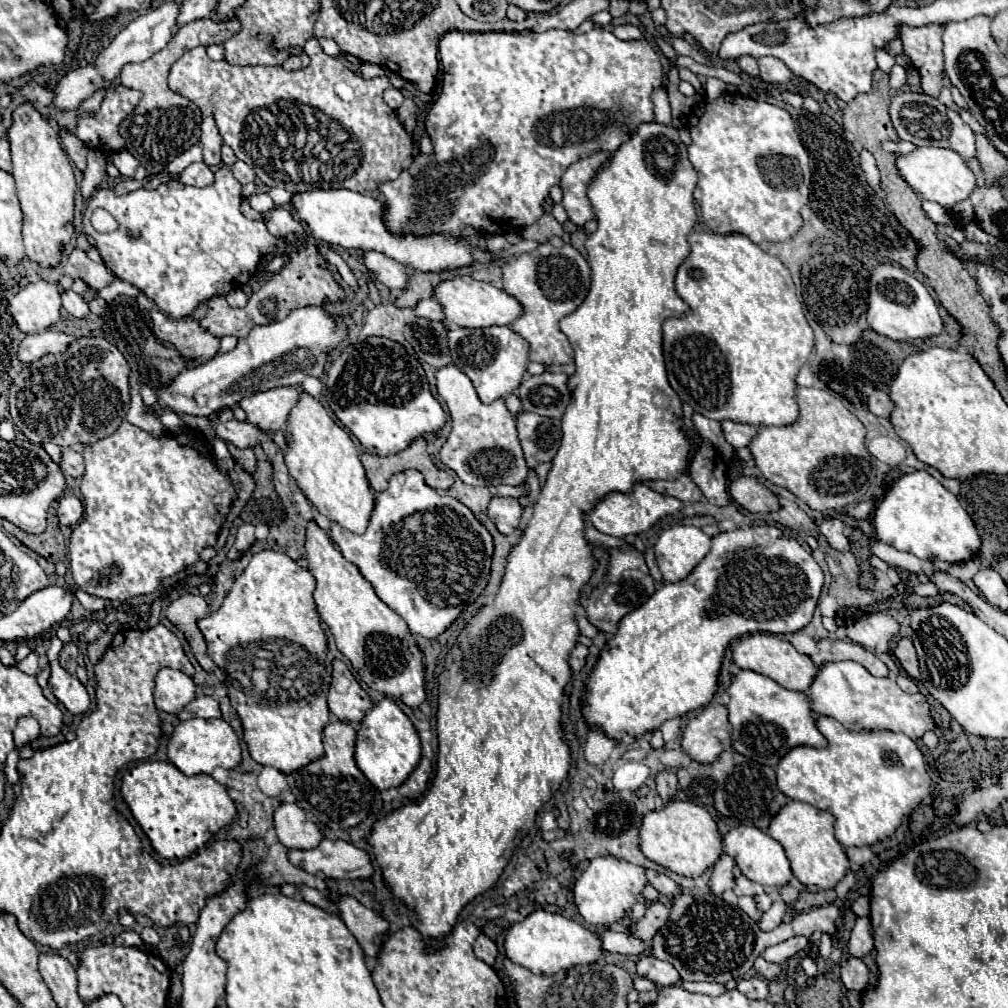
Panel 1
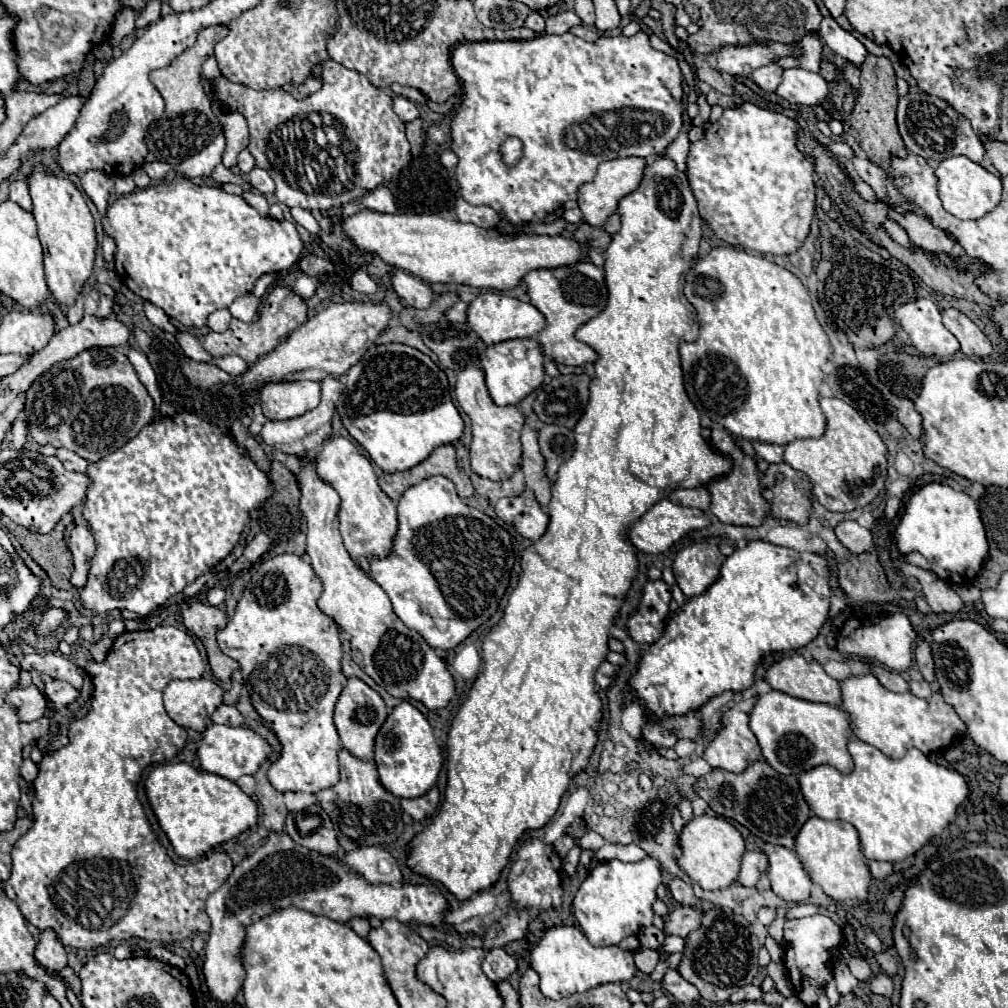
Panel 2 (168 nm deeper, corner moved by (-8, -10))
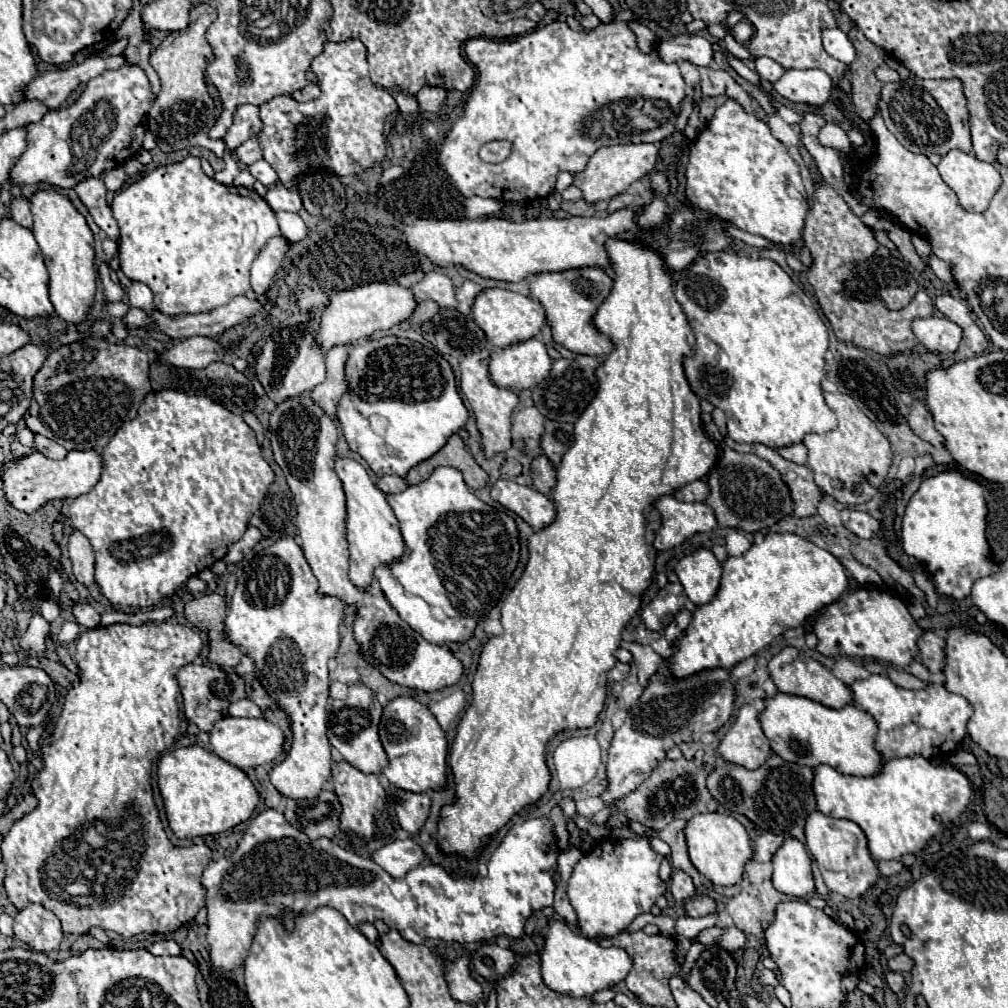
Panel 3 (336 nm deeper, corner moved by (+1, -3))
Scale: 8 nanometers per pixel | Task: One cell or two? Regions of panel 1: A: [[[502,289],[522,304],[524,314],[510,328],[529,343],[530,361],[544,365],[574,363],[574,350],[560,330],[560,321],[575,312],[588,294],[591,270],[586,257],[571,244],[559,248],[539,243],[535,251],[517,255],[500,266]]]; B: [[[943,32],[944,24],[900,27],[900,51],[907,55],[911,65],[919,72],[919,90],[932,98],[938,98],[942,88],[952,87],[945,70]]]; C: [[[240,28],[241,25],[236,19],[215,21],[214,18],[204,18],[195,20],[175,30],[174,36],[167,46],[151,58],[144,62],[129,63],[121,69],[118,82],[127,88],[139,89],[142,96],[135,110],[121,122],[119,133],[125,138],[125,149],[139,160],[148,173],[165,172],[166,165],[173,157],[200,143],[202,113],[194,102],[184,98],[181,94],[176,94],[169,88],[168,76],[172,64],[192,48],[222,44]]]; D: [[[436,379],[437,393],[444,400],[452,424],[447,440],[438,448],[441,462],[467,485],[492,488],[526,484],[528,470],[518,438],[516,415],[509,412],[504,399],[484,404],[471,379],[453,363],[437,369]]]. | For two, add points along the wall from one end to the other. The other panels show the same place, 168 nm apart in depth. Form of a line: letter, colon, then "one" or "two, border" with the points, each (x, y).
A: one
B: one
C: one
D: one

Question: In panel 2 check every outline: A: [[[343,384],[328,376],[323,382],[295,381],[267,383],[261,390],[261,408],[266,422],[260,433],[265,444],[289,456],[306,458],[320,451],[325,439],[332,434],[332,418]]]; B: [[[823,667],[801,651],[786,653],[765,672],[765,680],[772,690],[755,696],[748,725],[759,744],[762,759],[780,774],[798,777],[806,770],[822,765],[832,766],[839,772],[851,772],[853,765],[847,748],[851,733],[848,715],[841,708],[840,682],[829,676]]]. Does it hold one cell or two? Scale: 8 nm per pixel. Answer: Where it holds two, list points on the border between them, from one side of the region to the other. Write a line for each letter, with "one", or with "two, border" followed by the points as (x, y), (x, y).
A: two, border (320, 383), (319, 401), (311, 409), (297, 417), (266, 420)
B: two, border (772, 689), (778, 689), (808, 701), (828, 703), (840, 707)

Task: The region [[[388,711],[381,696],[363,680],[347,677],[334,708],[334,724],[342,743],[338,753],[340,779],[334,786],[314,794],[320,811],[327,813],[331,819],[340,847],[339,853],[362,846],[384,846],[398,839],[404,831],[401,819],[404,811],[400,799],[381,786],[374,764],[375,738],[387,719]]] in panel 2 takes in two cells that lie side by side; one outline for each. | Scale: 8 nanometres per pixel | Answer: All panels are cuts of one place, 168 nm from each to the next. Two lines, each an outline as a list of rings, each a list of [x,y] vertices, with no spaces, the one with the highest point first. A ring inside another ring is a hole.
[[[347,677],[345,687],[334,708],[334,724],[337,727],[342,748],[346,748],[357,758],[374,761],[374,742],[379,729],[388,716],[387,705],[381,696],[367,686],[363,680]]]
[[[341,748],[338,760],[339,782],[314,795],[320,811],[327,813],[327,817],[331,819],[340,847],[339,853],[362,846],[384,846],[398,839],[404,831],[401,819],[404,811],[401,809],[400,799],[381,786],[374,761],[357,758],[346,748]]]

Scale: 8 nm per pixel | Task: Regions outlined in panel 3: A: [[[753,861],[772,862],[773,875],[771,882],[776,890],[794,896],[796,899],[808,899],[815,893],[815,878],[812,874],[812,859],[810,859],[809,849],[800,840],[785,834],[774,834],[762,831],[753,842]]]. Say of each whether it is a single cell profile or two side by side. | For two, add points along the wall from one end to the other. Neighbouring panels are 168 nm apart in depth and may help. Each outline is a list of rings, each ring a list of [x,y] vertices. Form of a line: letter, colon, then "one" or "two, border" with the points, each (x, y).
A: two, border (787, 836), (773, 854), (771, 860)

